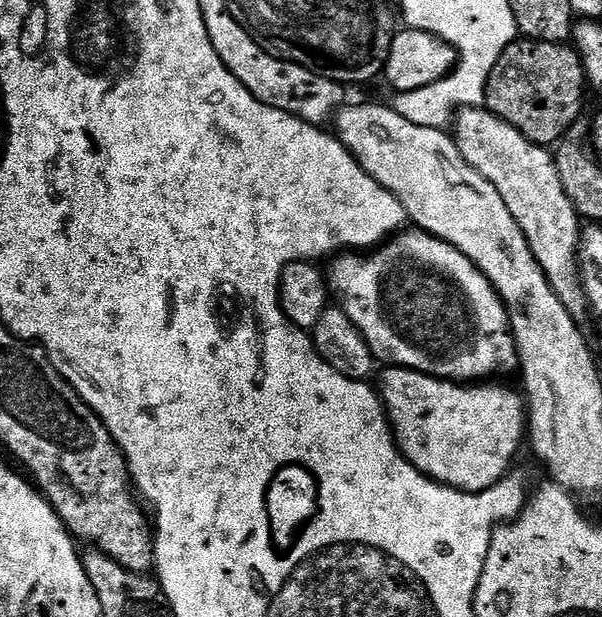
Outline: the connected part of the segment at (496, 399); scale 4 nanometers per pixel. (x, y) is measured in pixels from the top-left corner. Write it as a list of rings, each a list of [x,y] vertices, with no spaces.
[[[388,366],[384,373],[381,371],[380,384],[378,391],[381,400],[384,402],[384,411],[386,419],[391,427],[392,435],[395,436],[400,452],[409,462],[416,467],[419,472],[430,477],[431,480],[437,480],[438,483],[444,484],[447,488],[457,488],[460,492],[485,492],[487,488],[492,488],[505,476],[509,475],[512,459],[516,456],[516,451],[520,448],[520,439],[523,441],[526,436],[526,400],[519,391],[507,388],[500,382],[457,382],[455,380],[440,380],[437,376],[415,372],[409,368],[399,366]]]

